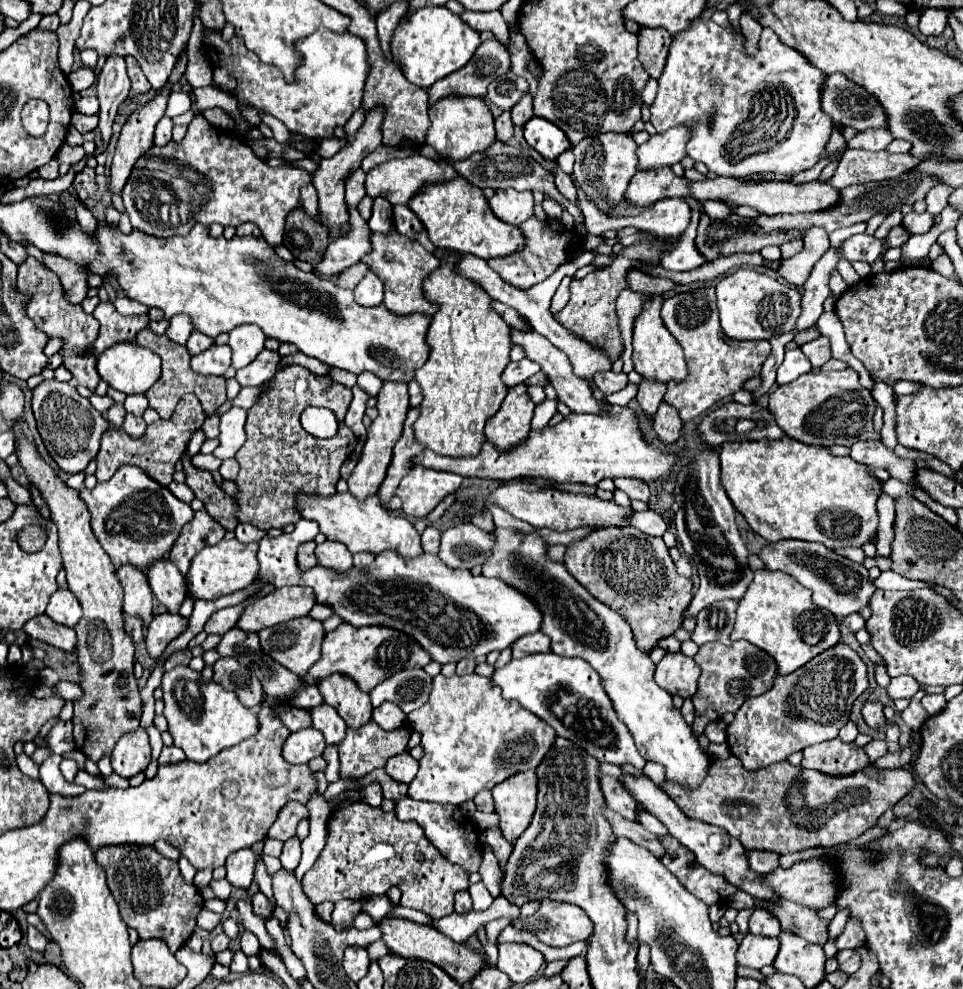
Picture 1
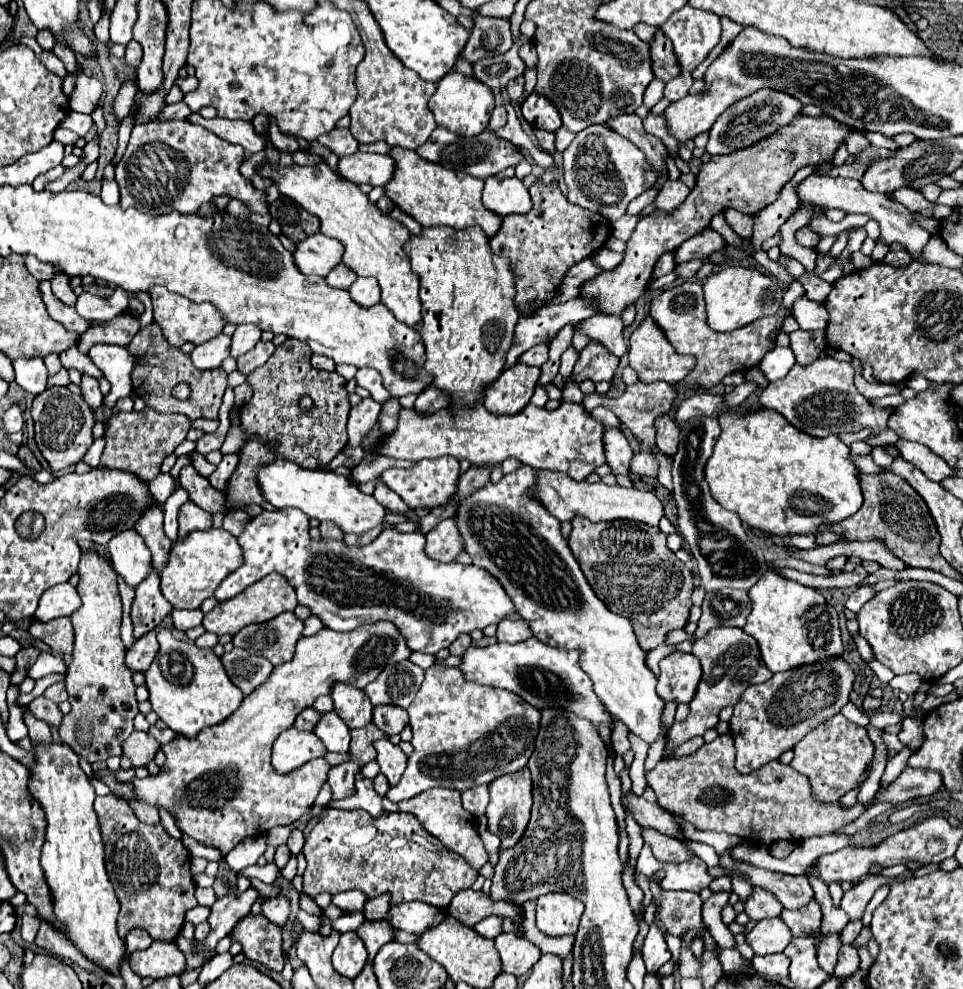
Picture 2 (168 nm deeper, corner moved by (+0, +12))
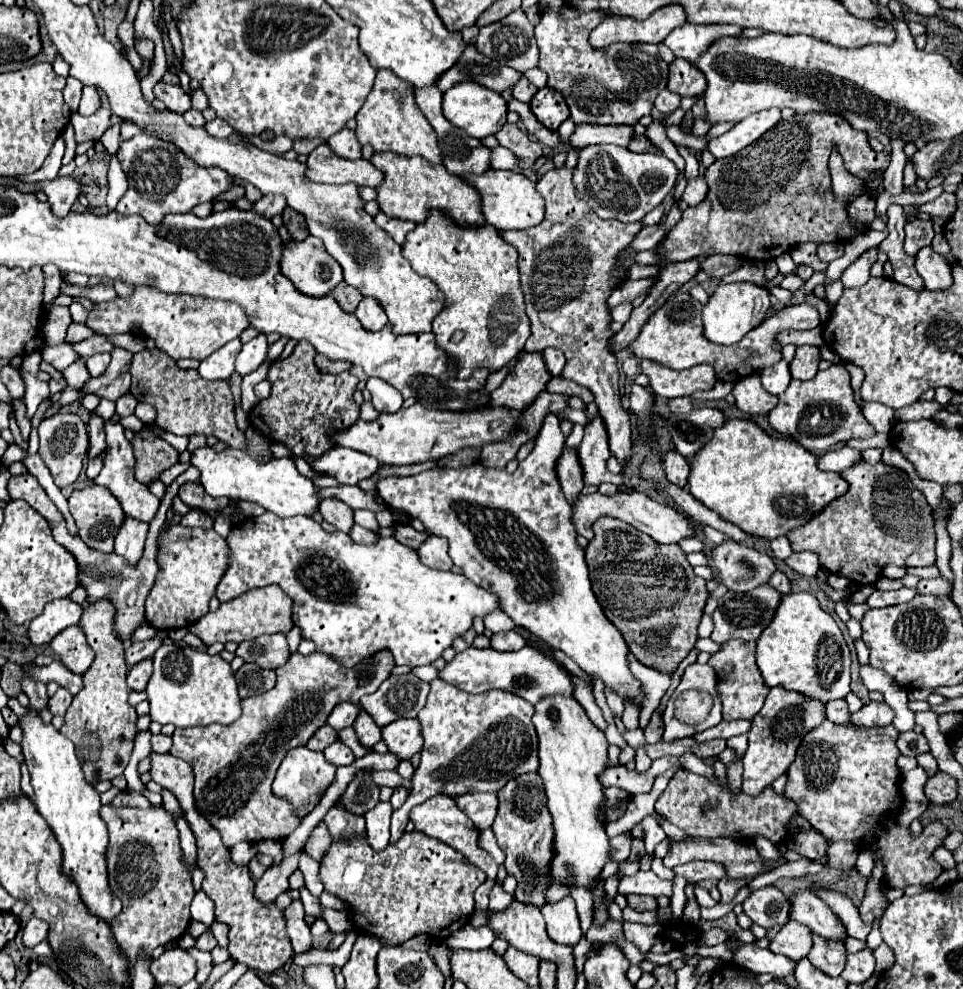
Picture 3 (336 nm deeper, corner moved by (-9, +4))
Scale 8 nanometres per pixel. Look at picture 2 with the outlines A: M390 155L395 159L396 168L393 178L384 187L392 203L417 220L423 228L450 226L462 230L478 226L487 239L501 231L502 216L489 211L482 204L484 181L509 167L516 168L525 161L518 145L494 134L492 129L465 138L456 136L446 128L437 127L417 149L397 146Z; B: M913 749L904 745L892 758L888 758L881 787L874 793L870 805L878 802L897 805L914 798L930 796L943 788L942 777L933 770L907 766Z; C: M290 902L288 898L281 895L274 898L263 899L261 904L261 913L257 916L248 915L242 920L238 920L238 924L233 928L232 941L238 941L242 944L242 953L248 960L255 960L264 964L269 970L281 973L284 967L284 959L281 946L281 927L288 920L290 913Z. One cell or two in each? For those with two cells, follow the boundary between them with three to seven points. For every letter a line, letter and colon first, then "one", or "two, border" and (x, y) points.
A: two, border (414, 151), (425, 159), (440, 163), (449, 169), (465, 171), (483, 181)
B: two, border (906, 765), (894, 779), (881, 786)
C: two, border (260, 914), (270, 921), (280, 927)

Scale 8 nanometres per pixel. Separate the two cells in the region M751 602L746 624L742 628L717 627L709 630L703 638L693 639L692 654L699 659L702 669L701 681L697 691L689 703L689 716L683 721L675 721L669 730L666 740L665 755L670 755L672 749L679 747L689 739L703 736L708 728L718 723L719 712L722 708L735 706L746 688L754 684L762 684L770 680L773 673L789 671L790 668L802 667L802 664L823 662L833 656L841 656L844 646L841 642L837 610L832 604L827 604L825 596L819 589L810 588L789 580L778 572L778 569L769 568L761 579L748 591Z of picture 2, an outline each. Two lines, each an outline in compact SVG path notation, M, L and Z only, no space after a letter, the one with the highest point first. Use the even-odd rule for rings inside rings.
M769 568L749 589L748 598L751 611L743 631L756 640L769 671L781 673L843 654L837 610L832 604L827 604L819 589L789 580L778 569Z
M713 628L703 638L693 639L692 648L692 654L700 661L701 681L689 703L691 710L689 716L683 721L675 721L669 730L664 749L665 755L670 755L672 749L689 739L702 737L708 728L712 729L718 723L719 712L722 708L735 706L747 687L767 682L774 673L766 668L756 640L746 634L742 628Z

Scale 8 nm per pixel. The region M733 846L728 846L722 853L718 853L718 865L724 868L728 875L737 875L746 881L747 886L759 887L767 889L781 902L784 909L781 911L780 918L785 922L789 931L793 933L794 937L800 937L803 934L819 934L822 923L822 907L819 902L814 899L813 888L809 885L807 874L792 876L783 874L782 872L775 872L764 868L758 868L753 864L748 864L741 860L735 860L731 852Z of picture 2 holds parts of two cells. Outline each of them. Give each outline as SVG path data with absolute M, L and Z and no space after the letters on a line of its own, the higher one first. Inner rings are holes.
M728 846L722 853L718 853L718 865L728 875L743 878L747 886L767 889L789 910L805 907L805 904L814 899L814 891L809 885L807 874L792 876L758 868L753 864L735 860L731 855L732 850L733 846Z
M811 899L802 908L793 910L784 908L780 918L794 937L800 937L803 934L819 934L823 918L822 907L819 905L817 900Z

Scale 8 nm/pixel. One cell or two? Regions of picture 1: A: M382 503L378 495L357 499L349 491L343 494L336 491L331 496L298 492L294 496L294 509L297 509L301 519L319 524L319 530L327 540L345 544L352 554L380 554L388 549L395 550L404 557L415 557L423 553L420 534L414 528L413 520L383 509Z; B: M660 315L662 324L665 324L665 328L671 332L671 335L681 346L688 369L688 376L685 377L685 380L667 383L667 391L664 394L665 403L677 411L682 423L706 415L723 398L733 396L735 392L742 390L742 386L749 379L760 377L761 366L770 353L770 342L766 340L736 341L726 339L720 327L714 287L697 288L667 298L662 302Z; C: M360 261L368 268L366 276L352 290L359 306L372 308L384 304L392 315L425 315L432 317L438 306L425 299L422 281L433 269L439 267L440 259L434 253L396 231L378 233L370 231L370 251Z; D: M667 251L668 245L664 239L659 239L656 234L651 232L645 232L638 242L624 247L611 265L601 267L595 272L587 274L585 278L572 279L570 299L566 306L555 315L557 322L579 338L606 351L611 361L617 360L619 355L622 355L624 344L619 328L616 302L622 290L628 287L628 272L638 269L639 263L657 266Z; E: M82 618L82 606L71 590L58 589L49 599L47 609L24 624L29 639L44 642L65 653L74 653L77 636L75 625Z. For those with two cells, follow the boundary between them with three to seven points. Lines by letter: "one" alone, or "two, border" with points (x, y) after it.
A: one
B: one
C: two, border (368, 271), (371, 271), (383, 285), (382, 303)
D: one
E: two, border (45, 613), (54, 622), (73, 627)

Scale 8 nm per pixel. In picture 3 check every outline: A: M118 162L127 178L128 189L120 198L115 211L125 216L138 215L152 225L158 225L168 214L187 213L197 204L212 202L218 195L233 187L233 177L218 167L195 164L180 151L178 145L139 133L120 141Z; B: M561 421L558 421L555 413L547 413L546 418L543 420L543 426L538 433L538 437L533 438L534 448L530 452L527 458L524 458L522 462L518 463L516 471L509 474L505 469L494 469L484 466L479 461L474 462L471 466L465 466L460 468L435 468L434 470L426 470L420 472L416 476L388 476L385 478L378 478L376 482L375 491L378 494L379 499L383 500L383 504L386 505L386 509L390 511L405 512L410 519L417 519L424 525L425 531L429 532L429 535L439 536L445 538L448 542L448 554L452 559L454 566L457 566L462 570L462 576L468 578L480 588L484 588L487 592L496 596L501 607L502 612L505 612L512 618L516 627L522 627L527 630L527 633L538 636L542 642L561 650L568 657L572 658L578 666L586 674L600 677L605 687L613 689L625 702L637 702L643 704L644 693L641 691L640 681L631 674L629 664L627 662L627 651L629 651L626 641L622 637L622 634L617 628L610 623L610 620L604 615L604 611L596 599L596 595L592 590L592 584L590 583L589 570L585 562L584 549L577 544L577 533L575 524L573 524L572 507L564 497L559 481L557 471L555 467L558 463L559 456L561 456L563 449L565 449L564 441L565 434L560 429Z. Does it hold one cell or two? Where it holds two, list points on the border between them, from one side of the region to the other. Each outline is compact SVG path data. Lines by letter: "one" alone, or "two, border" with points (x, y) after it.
A: one
B: one

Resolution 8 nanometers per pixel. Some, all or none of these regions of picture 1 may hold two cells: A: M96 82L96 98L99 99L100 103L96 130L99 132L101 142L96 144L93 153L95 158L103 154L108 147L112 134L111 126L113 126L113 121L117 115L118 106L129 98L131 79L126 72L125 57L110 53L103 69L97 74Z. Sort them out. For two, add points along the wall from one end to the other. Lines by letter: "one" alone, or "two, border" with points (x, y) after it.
A: one

